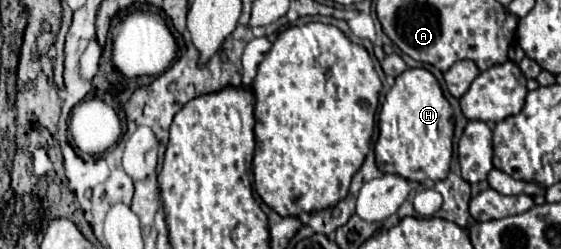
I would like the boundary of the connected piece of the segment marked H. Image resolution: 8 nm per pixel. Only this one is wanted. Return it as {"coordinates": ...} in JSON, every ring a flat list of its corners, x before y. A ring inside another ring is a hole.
{"coordinates":[[424,67,406,69,386,93,378,115,376,165,384,173,396,173,410,181,440,181,448,175,452,160,454,119,438,79]]}

